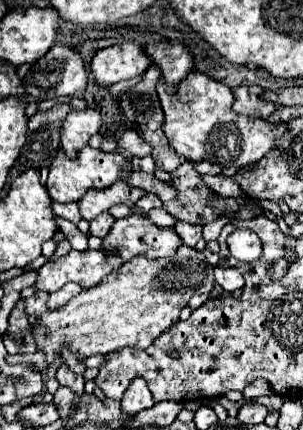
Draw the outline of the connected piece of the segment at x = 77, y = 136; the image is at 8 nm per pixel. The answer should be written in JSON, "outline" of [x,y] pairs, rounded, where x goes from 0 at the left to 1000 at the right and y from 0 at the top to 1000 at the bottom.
{"outline":[[[277,253],[238,258],[218,267],[205,291],[205,351],[238,370],[257,365],[257,351],[290,337],[297,319],[330,309],[337,300],[337,267],[323,253]]]}

